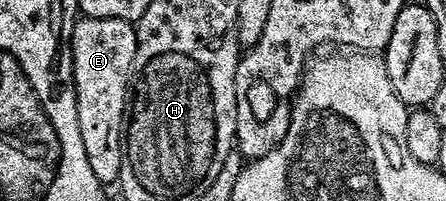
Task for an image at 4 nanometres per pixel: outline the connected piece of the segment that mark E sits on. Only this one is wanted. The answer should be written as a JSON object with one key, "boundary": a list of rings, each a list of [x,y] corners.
{"boundary":[[[80,16],[71,32],[71,77],[75,81],[81,143],[85,143],[85,155],[89,155],[89,167],[93,167],[93,175],[97,175],[97,179],[104,183],[118,182],[121,171],[125,144],[125,110],[129,105],[129,82],[136,51],[135,25],[129,21]]]}

